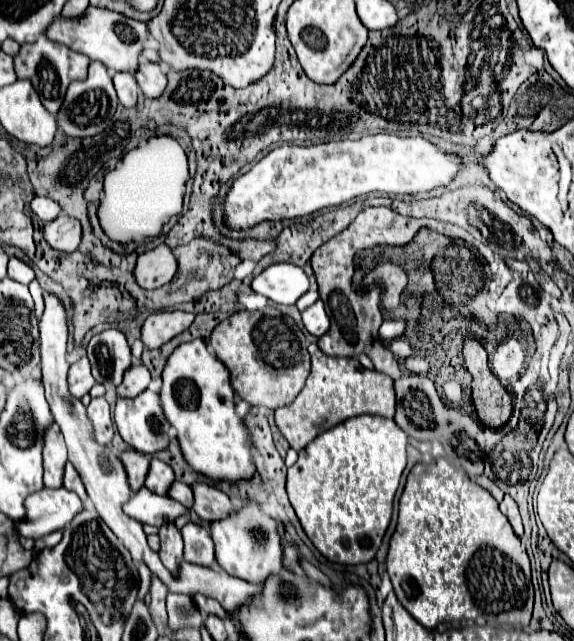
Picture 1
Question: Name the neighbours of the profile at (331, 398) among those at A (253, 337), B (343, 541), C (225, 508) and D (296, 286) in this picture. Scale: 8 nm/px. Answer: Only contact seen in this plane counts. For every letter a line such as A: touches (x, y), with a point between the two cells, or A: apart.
A: touches (305, 380)
B: touches (343, 421)
C: apart
D: apart

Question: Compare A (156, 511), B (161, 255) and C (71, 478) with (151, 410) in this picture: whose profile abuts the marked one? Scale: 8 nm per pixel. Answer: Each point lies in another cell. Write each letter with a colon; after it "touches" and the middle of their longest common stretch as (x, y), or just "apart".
A: apart
B: apart
C: apart

